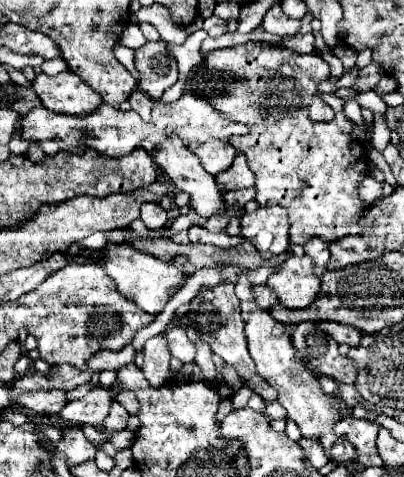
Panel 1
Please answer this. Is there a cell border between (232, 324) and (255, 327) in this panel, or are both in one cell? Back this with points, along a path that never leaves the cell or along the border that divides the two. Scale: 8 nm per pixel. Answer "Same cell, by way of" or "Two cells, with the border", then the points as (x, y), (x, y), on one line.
Two cells, with the border (235, 285), (235, 294), (240, 300), (241, 316), (245, 323), (244, 333), (247, 339), (247, 346), (255, 367)

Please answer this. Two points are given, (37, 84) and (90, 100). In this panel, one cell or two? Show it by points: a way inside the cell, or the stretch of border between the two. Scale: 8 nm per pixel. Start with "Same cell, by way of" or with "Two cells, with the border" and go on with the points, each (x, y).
Same cell, by way of (64, 91)

